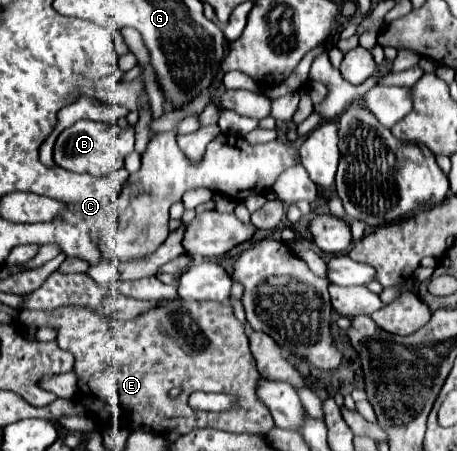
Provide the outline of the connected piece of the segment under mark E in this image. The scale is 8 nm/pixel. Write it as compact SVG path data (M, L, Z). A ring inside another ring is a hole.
M160 301L156 309L146 311L144 315L136 317L136 321L116 321L112 317L98 315L90 309L72 309L62 307L52 313L42 311L22 311L22 323L30 323L34 327L50 325L58 329L58 347L70 351L74 355L74 373L78 375L78 395L76 399L86 407L90 415L98 415L122 420L128 414L128 427L142 429L148 433L168 433L178 429L182 435L190 433L198 427L214 427L234 433L268 433L274 427L270 411L262 401L256 397L256 381L260 379L256 371L256 361L248 347L248 337L244 325L236 319L234 311L226 303L214 301ZM178 387L180 395L170 397L170 389ZM194 391L208 391L208 393L228 393L234 395L238 401L218 413L210 411L194 411L188 405L188 397Z

